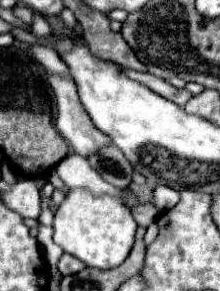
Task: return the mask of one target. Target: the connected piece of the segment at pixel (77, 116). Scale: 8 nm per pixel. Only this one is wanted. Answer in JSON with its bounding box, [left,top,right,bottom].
[48,74,112,158]

